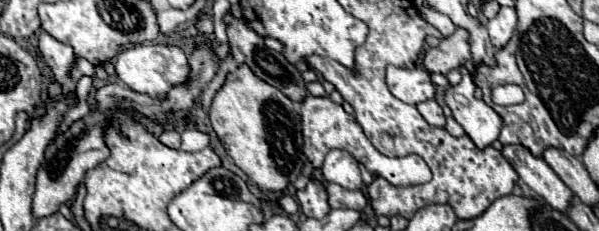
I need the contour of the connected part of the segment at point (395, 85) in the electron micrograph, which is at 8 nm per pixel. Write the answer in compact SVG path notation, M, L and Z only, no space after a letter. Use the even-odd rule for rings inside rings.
M387 66L387 86L391 94L405 104L419 104L435 98L431 72L423 66L417 66L413 70Z

